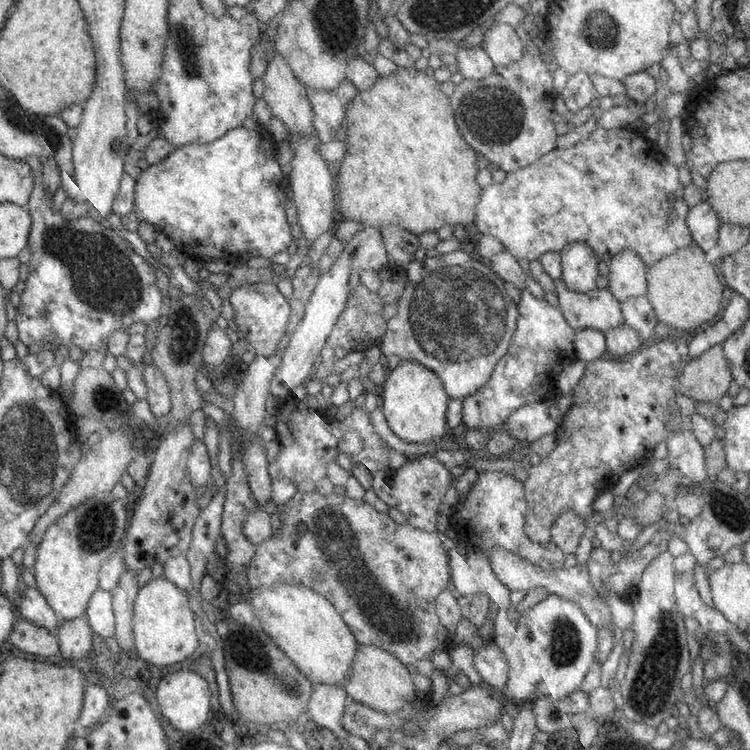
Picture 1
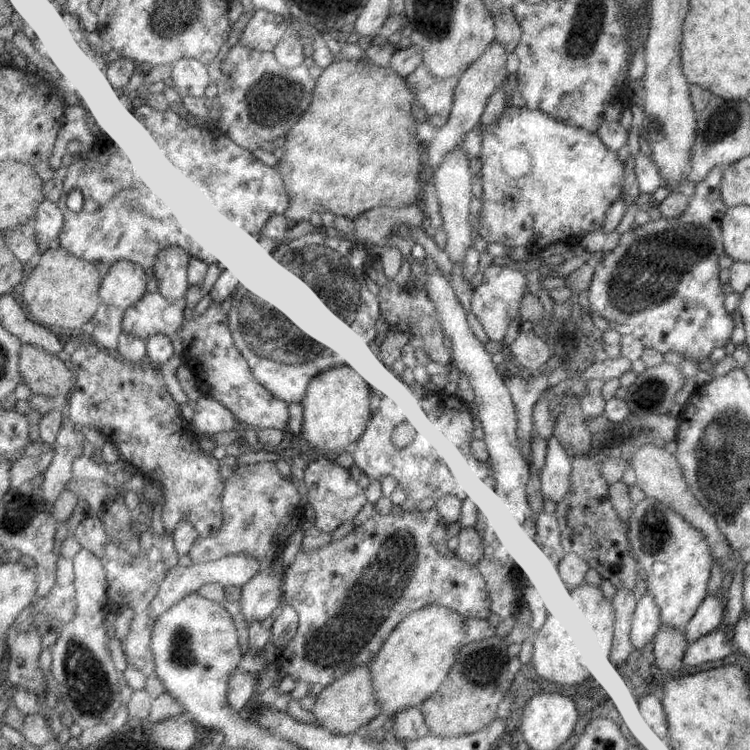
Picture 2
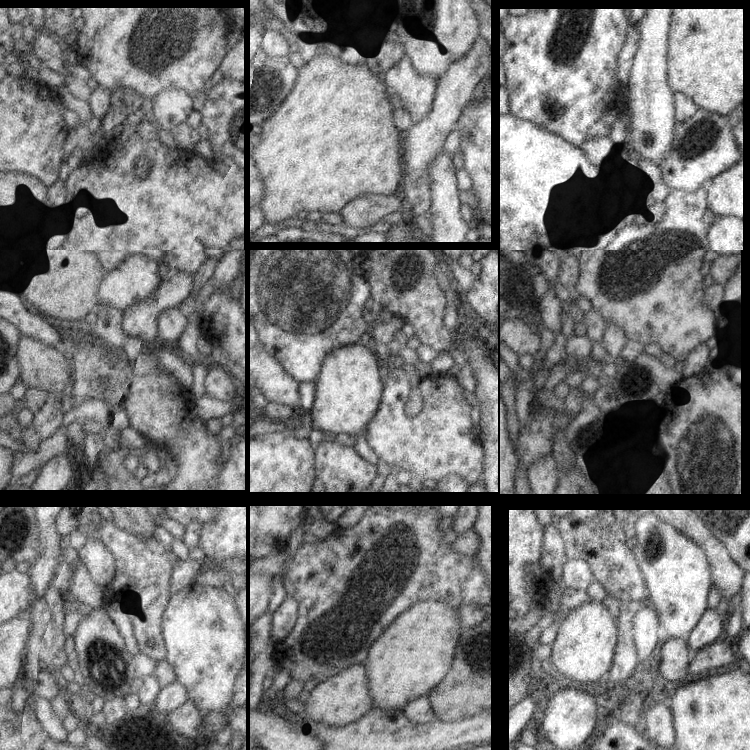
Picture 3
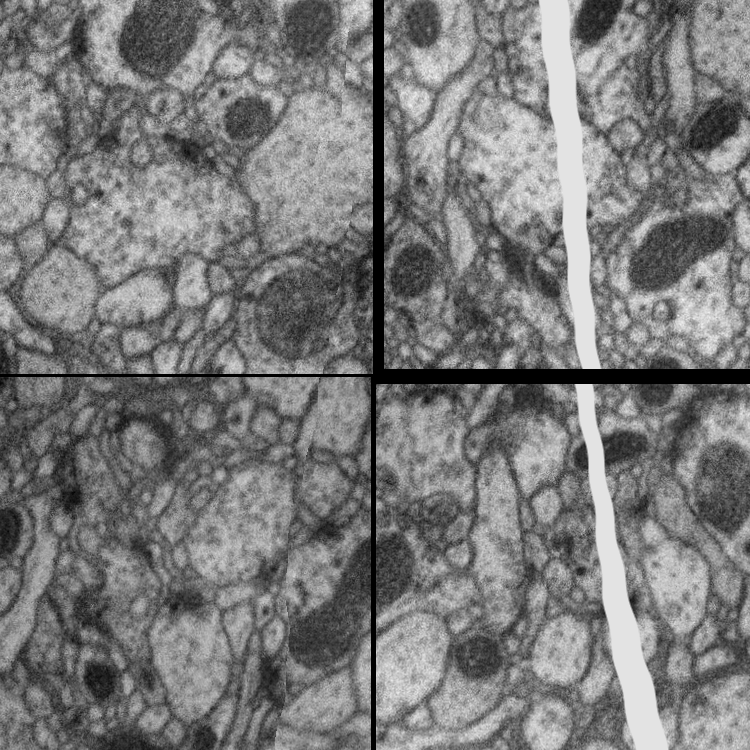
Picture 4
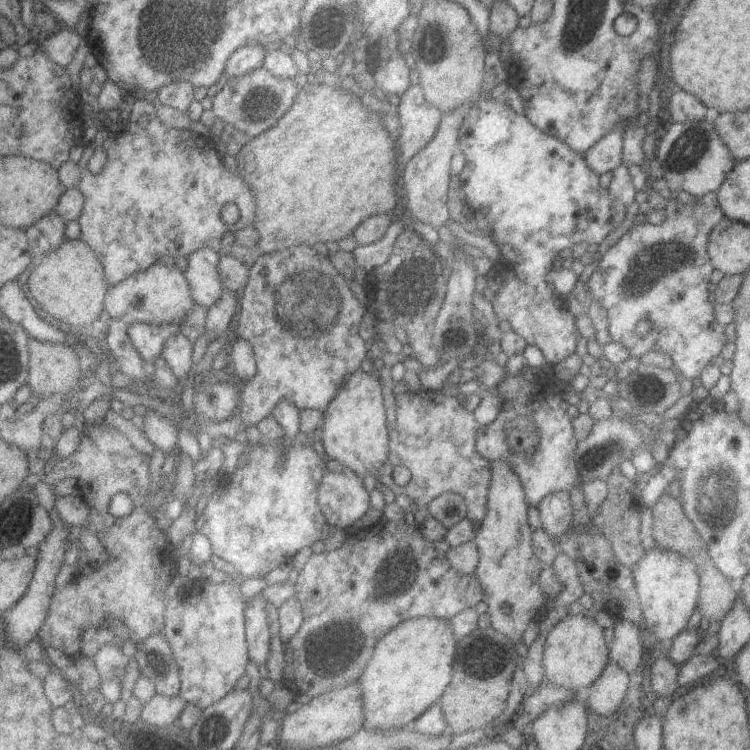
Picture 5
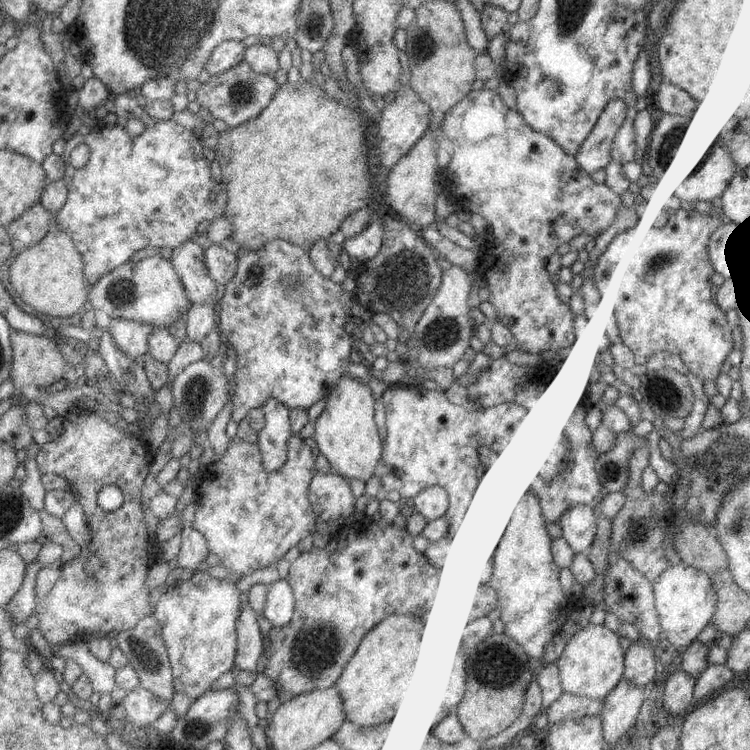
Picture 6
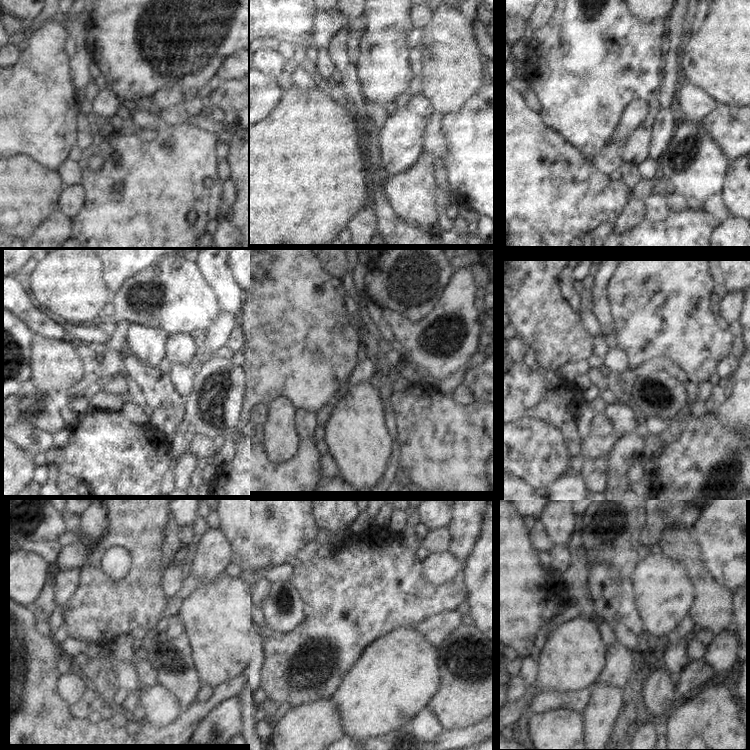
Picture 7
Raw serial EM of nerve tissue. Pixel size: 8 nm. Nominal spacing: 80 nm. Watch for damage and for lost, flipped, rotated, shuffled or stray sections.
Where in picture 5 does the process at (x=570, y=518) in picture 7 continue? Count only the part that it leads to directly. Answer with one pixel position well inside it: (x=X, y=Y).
(x=555, y=509)

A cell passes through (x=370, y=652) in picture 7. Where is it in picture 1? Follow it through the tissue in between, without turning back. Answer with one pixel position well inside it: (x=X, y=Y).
(x=306, y=628)

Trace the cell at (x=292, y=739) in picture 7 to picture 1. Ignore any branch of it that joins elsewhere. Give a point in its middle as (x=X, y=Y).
(x=378, y=681)

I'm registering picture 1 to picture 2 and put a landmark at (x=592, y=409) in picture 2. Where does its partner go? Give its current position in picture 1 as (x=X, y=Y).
(x=157, y=407)

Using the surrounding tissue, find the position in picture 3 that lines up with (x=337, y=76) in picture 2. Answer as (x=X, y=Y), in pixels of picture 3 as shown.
(x=321, y=66)

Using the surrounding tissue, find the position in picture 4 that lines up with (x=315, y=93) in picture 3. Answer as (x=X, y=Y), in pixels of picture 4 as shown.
(x=307, y=121)

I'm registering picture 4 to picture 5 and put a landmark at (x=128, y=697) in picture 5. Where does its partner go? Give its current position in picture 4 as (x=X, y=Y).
(x=116, y=710)

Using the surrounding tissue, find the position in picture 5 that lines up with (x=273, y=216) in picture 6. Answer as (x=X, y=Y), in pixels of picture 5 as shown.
(x=290, y=224)

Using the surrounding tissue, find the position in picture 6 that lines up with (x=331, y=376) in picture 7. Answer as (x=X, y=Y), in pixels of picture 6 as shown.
(x=325, y=379)

